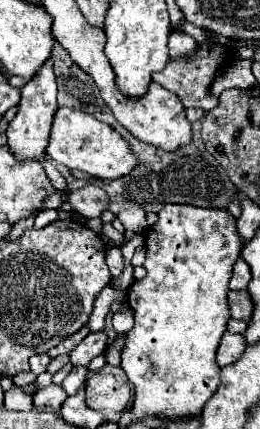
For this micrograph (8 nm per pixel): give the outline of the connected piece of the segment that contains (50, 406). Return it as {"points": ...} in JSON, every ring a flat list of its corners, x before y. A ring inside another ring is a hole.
{"points":[[48,385,48,387,44,387,44,389,34,393,32,403,34,403,34,407,38,407,42,411,58,413,62,403,64,403,64,399,66,399,66,393,58,385]]}

